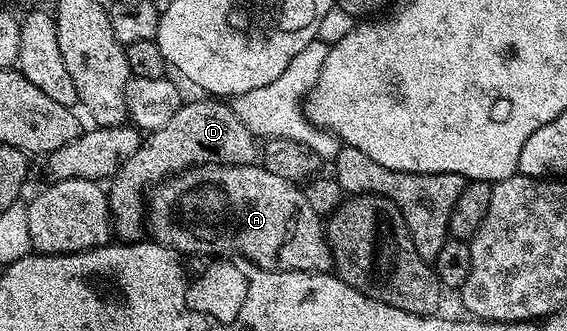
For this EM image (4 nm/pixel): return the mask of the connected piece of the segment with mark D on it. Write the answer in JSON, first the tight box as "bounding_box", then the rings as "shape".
{"bounding_box":[106,99,257,242],"shape":[[[220,99],[200,100],[204,101],[181,104],[166,127],[151,130],[111,178],[112,186],[106,189],[110,225],[121,242],[139,241],[145,236],[146,194],[165,179],[198,165],[250,165],[257,160],[257,138],[242,125],[231,104]]]}

